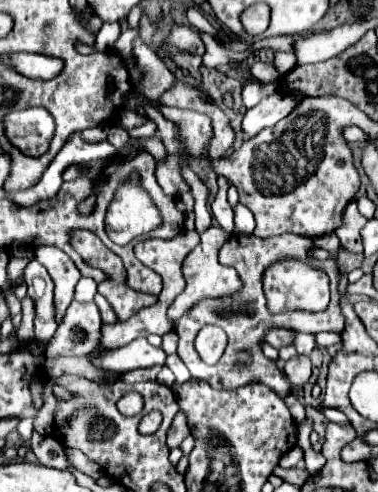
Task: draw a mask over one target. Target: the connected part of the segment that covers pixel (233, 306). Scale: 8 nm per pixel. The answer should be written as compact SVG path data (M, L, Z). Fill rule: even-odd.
M235 233L223 245L223 249L219 251L218 260L223 265L235 267L235 271L239 273L241 283L243 283L241 289L231 297L201 300L175 323L175 333L179 335L177 355L181 357L181 361L187 365L187 369L191 371L191 375L195 379L207 381L213 389L235 389L235 387L241 387L245 383L261 381L261 383L267 383L281 397L291 395L289 379L277 369L277 365L271 359L267 359L263 355L263 351L259 347L259 343L263 341L263 333L271 327L285 327L285 329L295 329L295 331L335 331L335 333L339 333L339 329L343 329L343 315L341 315L339 293L337 293L337 267L331 259L317 261L317 259L309 257L307 251L311 247L313 247L313 241L309 237L301 237L301 235L293 235L293 233L285 233L266 239L258 238L253 234ZM281 259L299 259L299 261L309 263L311 267L323 269L327 273L330 279L331 299L325 311L311 313L311 311L299 311L297 309L297 311L283 311L279 315L269 313L265 293L263 293L263 273L269 265ZM207 323L219 325L229 335L227 349L215 367L205 365L201 361L201 357L197 355L197 351L193 349L193 341L195 341L197 331ZM237 361L241 363L239 367L237 367Z

